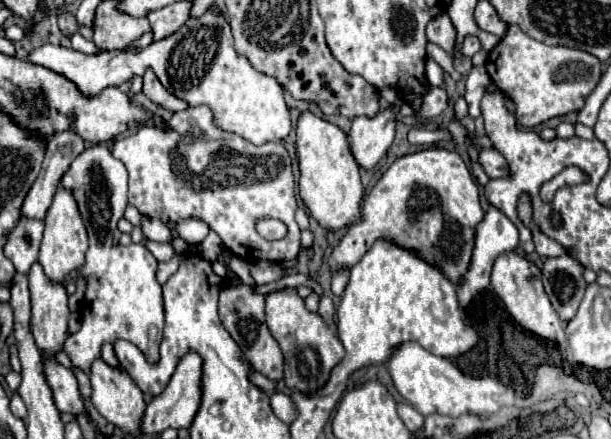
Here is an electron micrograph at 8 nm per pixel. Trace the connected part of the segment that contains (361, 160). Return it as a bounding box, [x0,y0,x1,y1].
[348,94,404,170]

